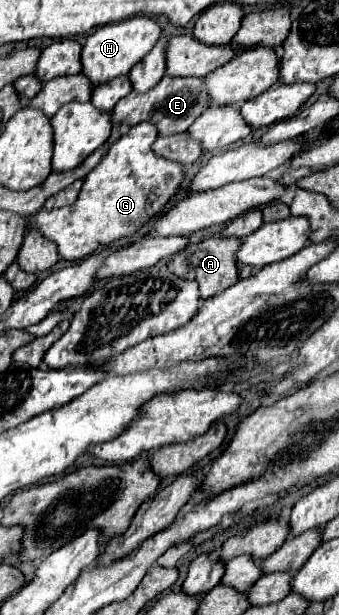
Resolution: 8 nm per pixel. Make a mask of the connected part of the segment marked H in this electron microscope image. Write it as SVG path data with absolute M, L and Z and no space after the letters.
M133 16L125 22L113 22L113 26L101 26L87 38L83 46L83 74L89 76L95 86L101 82L109 82L111 78L117 78L121 74L127 74L137 62L143 60L143 56L151 50L159 36L161 26L149 16Z

